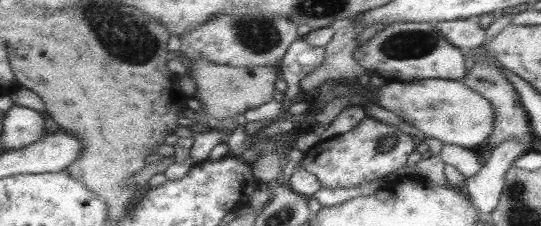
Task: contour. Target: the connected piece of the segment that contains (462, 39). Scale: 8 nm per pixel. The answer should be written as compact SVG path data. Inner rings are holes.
M469 17L456 21L441 21L433 23L441 37L458 50L466 54L478 48L485 39L485 30L478 24L478 17Z

